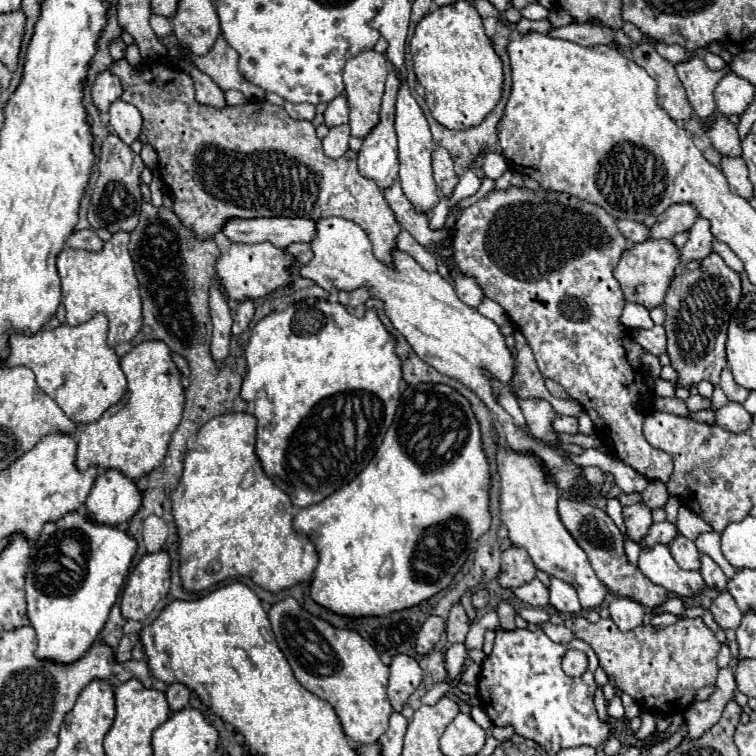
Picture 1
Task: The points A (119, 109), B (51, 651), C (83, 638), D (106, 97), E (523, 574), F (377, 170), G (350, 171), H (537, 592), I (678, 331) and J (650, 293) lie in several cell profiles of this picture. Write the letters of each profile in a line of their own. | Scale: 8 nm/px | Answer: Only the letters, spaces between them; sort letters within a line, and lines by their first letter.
A
B C
D
E
F
G
H
I
J

